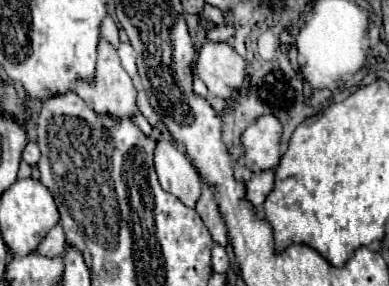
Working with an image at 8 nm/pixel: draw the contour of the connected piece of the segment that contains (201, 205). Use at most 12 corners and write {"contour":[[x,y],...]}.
{"contour":[[202,185],[196,211],[216,243],[228,243],[214,191]]}

